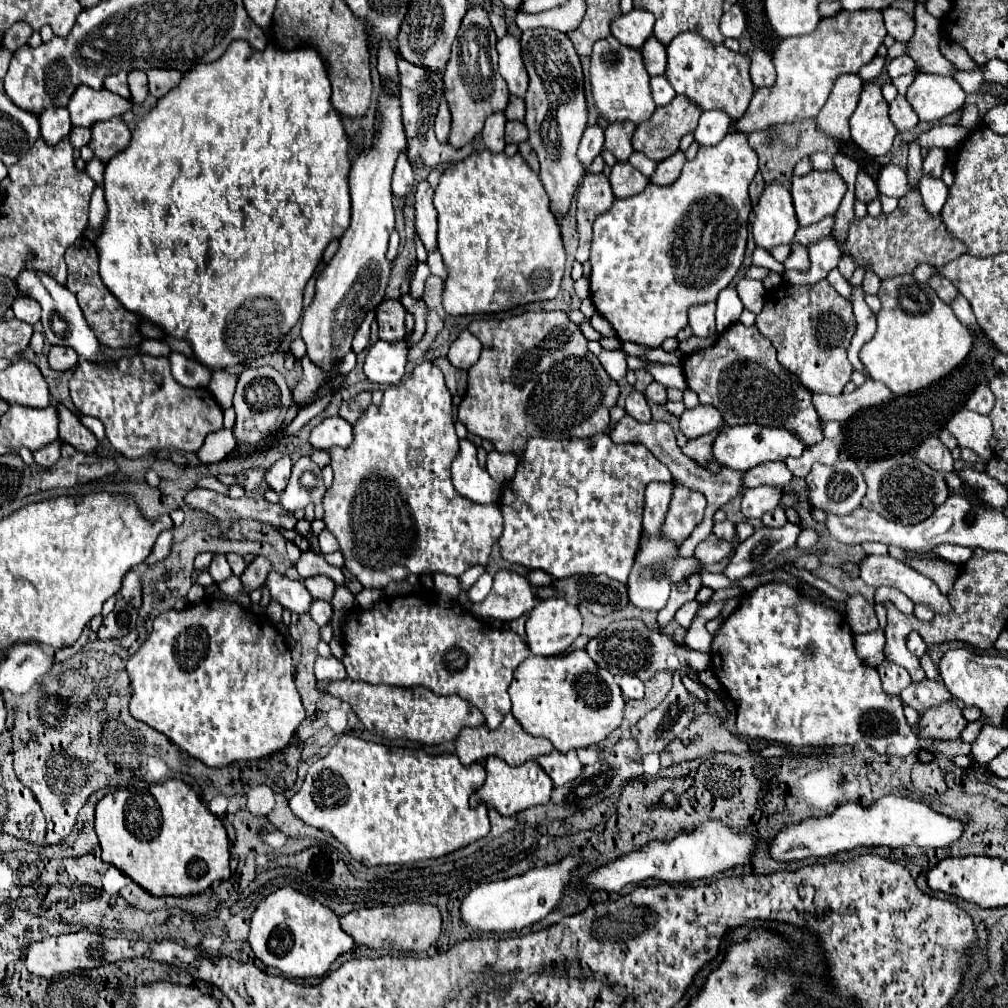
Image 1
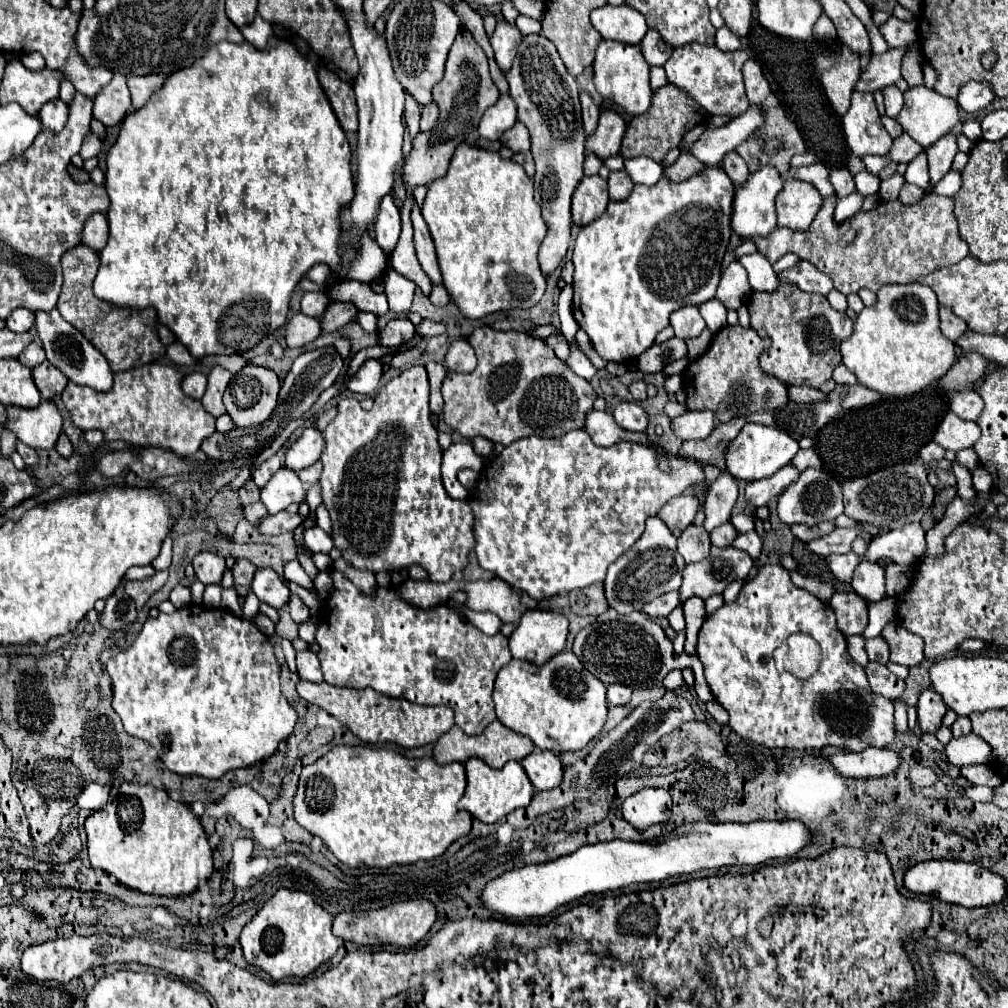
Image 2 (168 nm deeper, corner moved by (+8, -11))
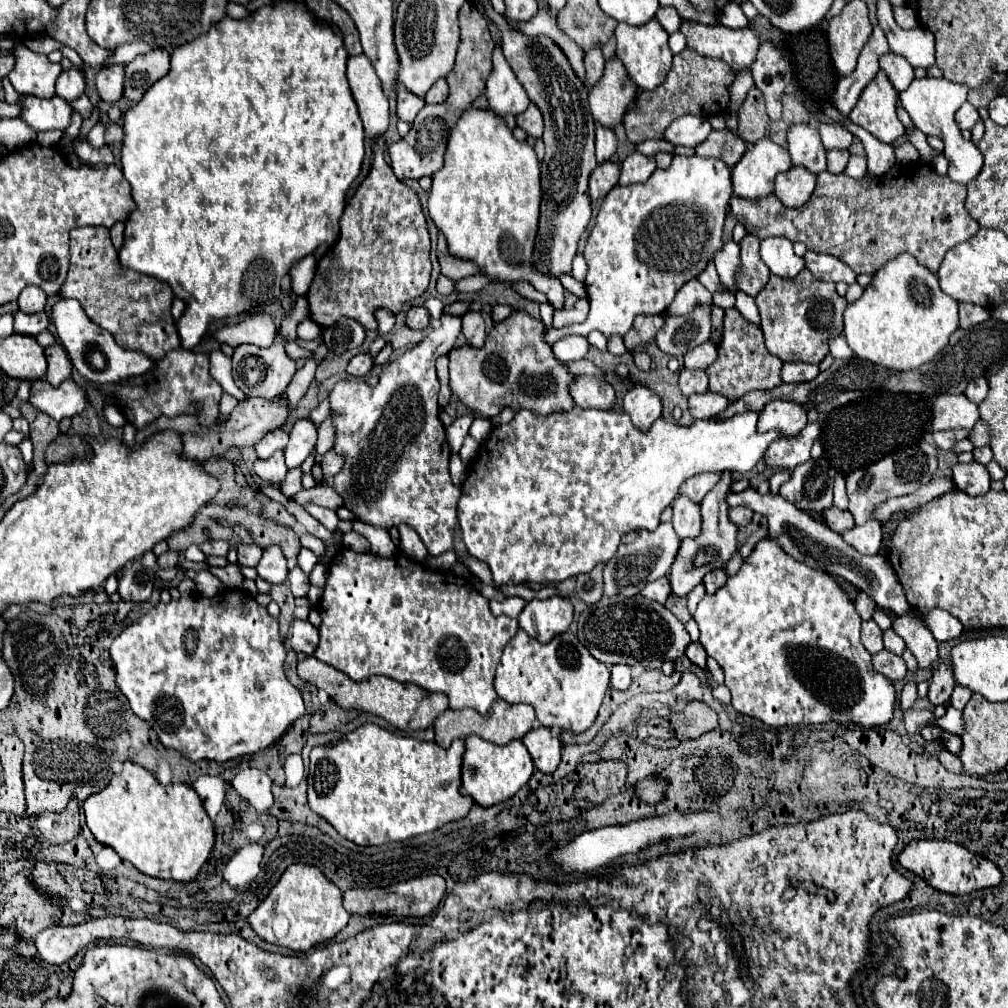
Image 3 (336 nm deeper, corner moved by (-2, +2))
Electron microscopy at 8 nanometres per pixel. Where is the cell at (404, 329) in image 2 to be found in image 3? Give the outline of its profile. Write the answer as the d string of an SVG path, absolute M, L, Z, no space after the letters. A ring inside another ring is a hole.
M412 307L406 315L406 323L412 329L426 329L430 325L430 313L426 307Z

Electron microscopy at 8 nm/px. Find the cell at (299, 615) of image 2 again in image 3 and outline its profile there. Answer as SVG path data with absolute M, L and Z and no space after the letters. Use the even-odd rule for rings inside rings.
M296 565L288 571L288 585L290 585L290 591L294 593L294 597L306 597L310 581L308 581L308 575Z

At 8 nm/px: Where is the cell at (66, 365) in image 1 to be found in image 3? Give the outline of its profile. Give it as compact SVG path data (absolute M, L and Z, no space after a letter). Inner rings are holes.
M52 345L52 347L46 347L46 361L48 361L48 367L46 367L46 375L44 379L50 383L50 385L60 385L66 377L72 375L72 363L66 355L66 351L62 349L62 345Z

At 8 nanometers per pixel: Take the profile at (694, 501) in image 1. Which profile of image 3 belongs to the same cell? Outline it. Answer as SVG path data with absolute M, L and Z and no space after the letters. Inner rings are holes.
M708 473L708 475L696 475L696 477L690 477L682 483L680 491L686 493L692 501L700 503L704 499L704 495L720 481L722 473Z

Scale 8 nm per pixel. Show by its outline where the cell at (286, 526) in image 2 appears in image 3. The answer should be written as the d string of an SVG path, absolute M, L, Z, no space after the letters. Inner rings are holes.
M324 483L318 487L312 487L308 491L300 491L294 495L296 503L306 505L306 503L316 503L320 507L328 507L328 509L338 509L344 505L344 499L332 489L332 485Z

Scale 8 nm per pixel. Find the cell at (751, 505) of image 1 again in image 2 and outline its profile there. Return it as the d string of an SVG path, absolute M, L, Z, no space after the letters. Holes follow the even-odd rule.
M784 466L782 470L778 470L770 478L748 482L748 486L746 486L746 502L750 504L752 510L762 508L772 498L780 496L782 490L786 490L786 486L792 484L796 478L798 478L798 470L794 470L792 466Z

